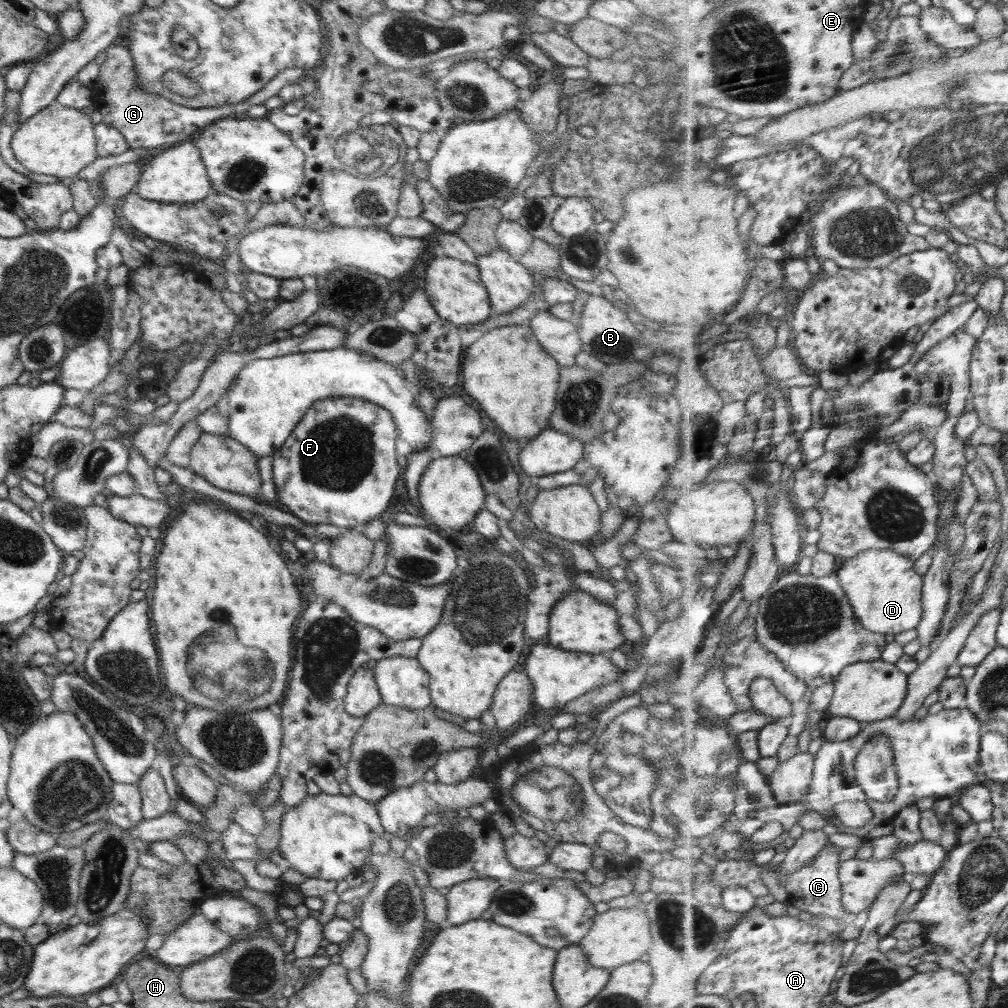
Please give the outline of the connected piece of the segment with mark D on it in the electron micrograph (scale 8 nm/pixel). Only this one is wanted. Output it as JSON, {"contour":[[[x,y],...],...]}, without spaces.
{"contour":[[[873,549],[841,563],[837,572],[860,623],[881,634],[900,634],[918,629],[925,614],[925,576],[916,569],[916,561],[894,550]]]}

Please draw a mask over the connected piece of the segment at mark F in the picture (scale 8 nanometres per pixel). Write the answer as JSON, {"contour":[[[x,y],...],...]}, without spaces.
{"contour":[[[332,397],[312,403],[294,427],[284,444],[270,455],[273,482],[278,502],[304,524],[332,524],[342,529],[354,529],[388,513],[388,508],[403,465],[398,453],[396,423],[381,406],[356,397]]]}

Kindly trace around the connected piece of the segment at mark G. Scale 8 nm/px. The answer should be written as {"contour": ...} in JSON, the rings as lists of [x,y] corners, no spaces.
{"contour":[[[113,44],[105,52],[106,60],[99,66],[98,78],[98,88],[103,96],[100,101],[94,103],[94,107],[103,116],[101,122],[111,124],[119,130],[130,149],[159,150],[160,146],[180,144],[186,141],[186,136],[199,132],[218,119],[226,119],[230,114],[240,114],[240,112],[248,111],[251,106],[263,104],[267,98],[276,95],[284,86],[299,83],[305,72],[300,68],[288,68],[274,76],[272,81],[256,94],[237,105],[195,109],[176,104],[159,94],[145,92],[140,87],[136,65],[132,61],[128,48]]]}

